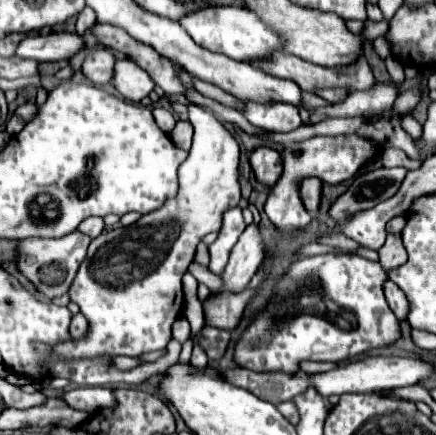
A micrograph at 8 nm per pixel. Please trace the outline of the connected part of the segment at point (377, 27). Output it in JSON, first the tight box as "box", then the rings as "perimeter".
{"box":[362,20,388,42],"perimeter":[[[366,20],[364,22],[364,30],[362,30],[362,42],[370,40],[370,38],[376,38],[376,36],[384,36],[384,32],[388,30],[388,24],[382,20],[382,22],[372,22],[372,20]]]}

